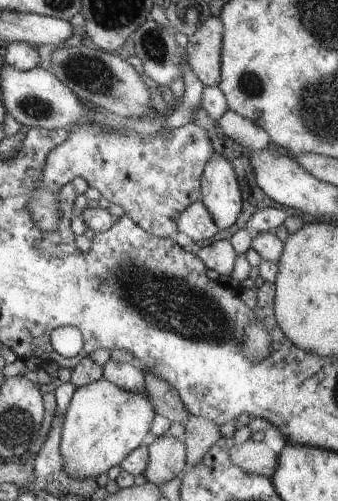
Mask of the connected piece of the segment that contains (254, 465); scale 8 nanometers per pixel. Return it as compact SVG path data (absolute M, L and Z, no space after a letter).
M248 439L242 445L233 445L228 449L228 453L231 462L245 472L268 477L275 472L278 454L263 441Z

